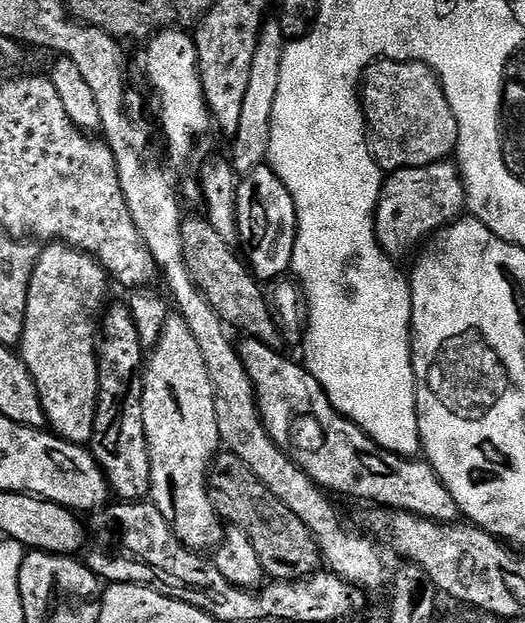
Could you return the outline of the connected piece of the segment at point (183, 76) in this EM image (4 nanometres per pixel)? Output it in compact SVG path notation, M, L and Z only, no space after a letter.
M183 28L158 30L156 34L146 39L145 46L147 46L147 78L155 89L156 100L159 101L159 122L163 125L163 138L167 141L173 157L187 158L195 146L195 138L203 138L213 130L211 113L207 110L207 101L201 88L194 37Z

